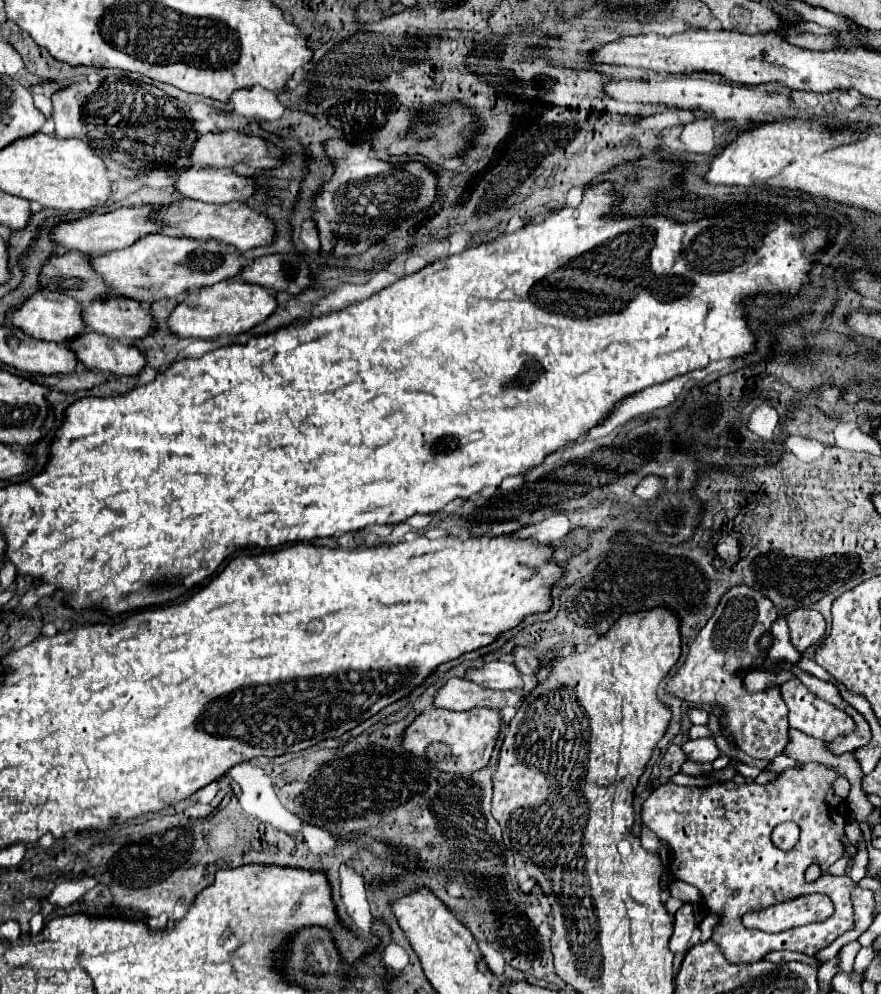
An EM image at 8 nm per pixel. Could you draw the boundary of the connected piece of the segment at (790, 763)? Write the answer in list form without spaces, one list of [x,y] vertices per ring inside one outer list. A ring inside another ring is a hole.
[[[779,755],[779,757],[775,757],[775,759],[773,759],[773,765],[769,767],[769,771],[785,771],[785,769],[795,767],[795,765],[797,765],[797,761],[795,761],[795,759],[785,757],[785,755]]]

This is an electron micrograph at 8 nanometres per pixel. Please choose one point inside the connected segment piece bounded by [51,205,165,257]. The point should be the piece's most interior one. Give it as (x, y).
(95, 234)

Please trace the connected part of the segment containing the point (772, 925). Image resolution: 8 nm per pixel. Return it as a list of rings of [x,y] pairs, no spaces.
[[[805,895],[805,897],[797,897],[793,901],[787,901],[787,903],[773,905],[759,913],[747,913],[747,915],[743,915],[741,923],[745,927],[781,931],[781,929],[799,927],[801,923],[823,921],[831,913],[833,913],[833,909],[825,895]]]

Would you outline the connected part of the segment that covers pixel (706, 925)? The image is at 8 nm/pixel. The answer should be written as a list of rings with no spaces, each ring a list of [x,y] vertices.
[[[709,913],[703,923],[701,923],[701,941],[707,941],[711,935],[713,935],[713,929],[717,925],[717,921],[721,921],[721,915],[715,915],[715,913]]]

